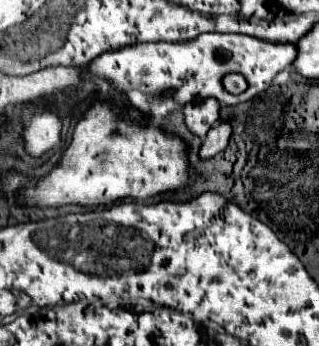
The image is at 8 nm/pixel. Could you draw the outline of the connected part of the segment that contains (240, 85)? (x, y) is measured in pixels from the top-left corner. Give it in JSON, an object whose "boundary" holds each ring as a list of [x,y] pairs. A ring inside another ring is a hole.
{"boundary":[[[229,73],[229,75],[223,77],[223,87],[229,93],[239,95],[239,93],[243,93],[247,89],[247,81],[245,81],[245,77],[241,73]]]}

